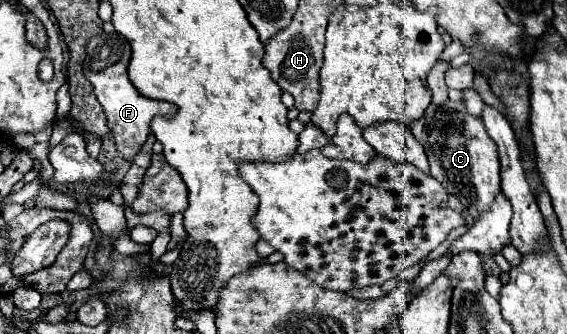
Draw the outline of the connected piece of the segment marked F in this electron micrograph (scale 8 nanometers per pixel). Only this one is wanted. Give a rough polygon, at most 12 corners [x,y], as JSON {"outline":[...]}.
{"outline":[[118,33],[86,45],[84,75],[130,161],[154,115],[176,107],[142,97],[128,79],[130,45]]}

